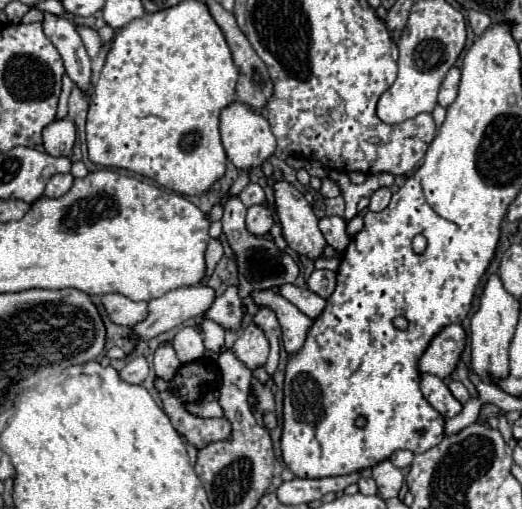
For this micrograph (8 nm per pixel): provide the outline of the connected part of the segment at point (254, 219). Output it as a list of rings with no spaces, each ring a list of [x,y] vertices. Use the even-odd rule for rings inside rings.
[[[253,205],[253,207],[247,209],[245,225],[253,235],[267,235],[269,229],[273,227],[273,215],[271,215],[271,211],[267,207]]]

